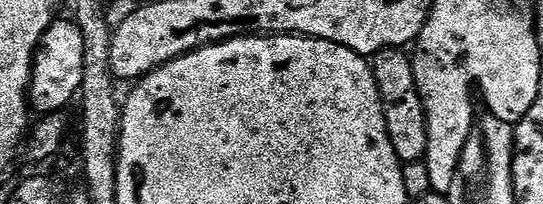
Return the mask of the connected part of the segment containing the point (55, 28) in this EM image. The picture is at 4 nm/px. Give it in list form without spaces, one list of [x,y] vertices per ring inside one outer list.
[[[58,18],[44,34],[36,52],[30,87],[31,109],[35,113],[37,110],[40,116],[67,111],[67,106],[77,101],[85,64],[86,40],[82,36],[82,28],[78,28],[70,18]]]

